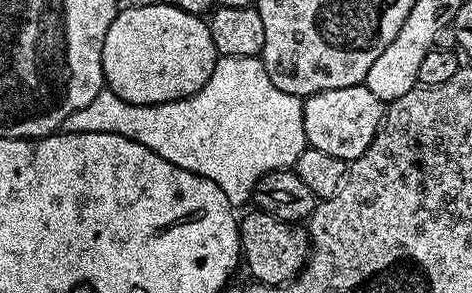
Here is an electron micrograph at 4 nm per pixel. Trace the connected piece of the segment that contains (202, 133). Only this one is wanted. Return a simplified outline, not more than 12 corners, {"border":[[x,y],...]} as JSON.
{"border":[[259,57],[134,105],[105,87],[65,133],[116,133],[233,207],[309,148],[303,101]]}

